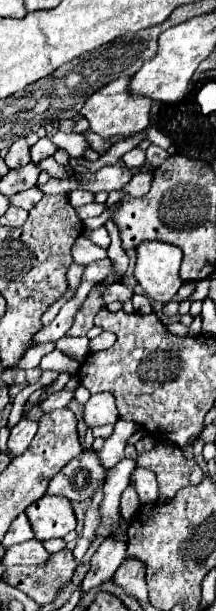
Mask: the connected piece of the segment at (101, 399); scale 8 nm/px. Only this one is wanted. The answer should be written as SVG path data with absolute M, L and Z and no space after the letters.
M110 392L92 394L90 400L84 406L84 420L90 428L104 426L104 424L114 424L118 420L118 410L116 410L116 404L114 404L114 396L110 396Z

